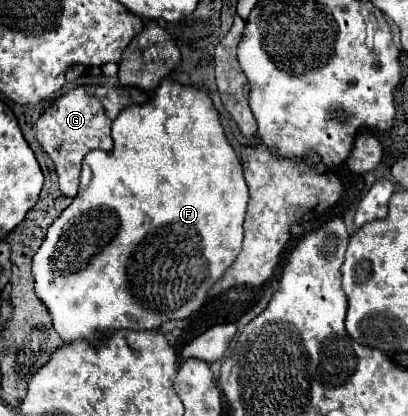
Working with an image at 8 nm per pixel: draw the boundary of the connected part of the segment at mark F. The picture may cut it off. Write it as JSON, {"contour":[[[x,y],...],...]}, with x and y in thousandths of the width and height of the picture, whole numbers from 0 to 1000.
{"contour":[[[402,188],[392,207],[377,216],[377,231],[353,250],[324,250],[304,260],[289,284],[275,298],[275,327],[279,327],[279,361],[250,365],[225,361],[211,370],[201,389],[201,428],[196,428],[196,457],[176,490],[137,524],[132,543],[118,548],[113,572],[88,606],[78,625],[78,659],[88,668],[88,707],[113,731],[113,740],[127,755],[132,788],[152,808],[157,822],[181,822],[196,813],[221,817],[225,827],[240,827],[245,813],[260,808],[265,793],[387,793],[412,769],[446,769],[480,750],[505,726],[505,702],[544,668],[554,644],[578,625],[593,572],[598,572],[598,519],[603,519],[603,490],[608,490],[608,447],[593,423],[593,394],[554,337],[549,308],[539,298],[534,264],[525,260],[510,216],[490,202],[441,202],[422,188]]]}

